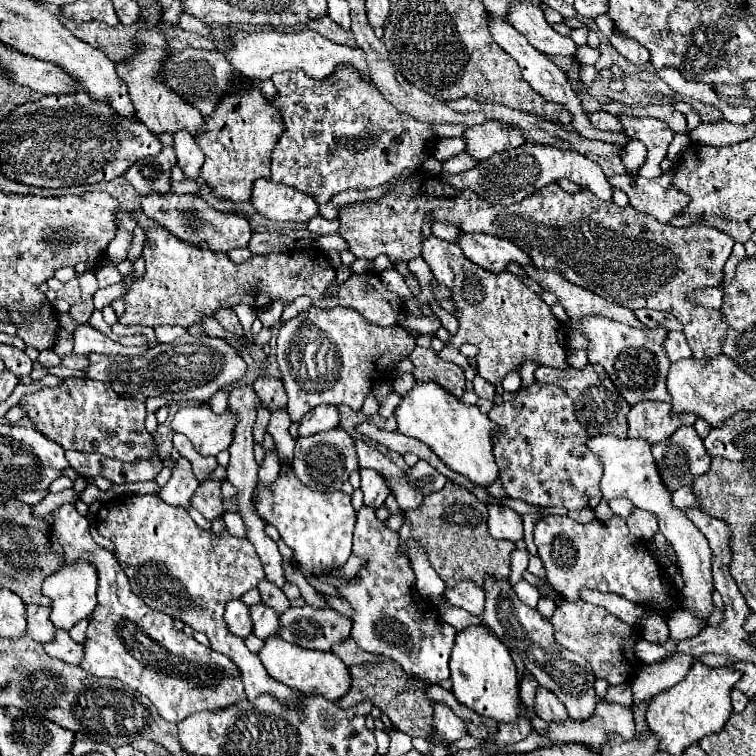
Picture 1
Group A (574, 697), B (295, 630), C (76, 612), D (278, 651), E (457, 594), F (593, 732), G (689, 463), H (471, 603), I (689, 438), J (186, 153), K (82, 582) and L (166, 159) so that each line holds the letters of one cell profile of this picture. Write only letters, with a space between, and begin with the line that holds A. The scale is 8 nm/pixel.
A
B
C K
D
E H
F
G I
J
L

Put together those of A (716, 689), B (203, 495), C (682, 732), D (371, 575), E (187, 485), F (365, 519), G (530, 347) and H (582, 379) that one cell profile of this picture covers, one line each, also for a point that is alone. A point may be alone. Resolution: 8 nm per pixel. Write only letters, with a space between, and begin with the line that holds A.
A C
B
D F
E
G
H

